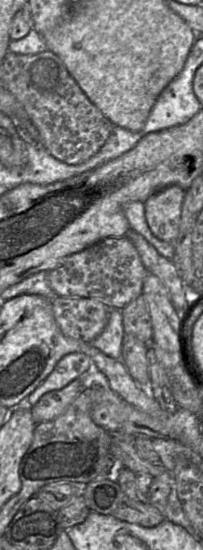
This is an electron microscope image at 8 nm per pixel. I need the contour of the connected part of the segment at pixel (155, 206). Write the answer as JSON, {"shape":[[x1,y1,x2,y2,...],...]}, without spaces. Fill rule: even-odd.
{"shape":[[170,185,151,195,145,202,146,222,160,240,174,243,179,235,185,190]]}

